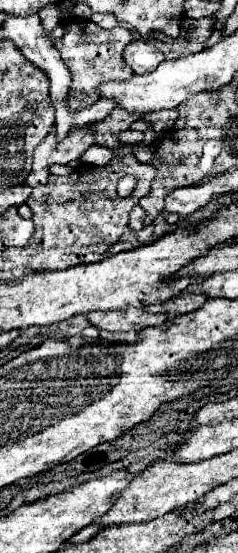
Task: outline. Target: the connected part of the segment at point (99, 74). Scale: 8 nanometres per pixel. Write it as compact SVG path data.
M71 20L65 24L65 34L57 40L57 50L61 52L61 58L73 78L69 86L69 106L73 106L73 110L93 106L93 90L103 82L124 81L133 76L133 70L121 60L121 52L131 40L131 32L121 26L105 30L89 20Z

